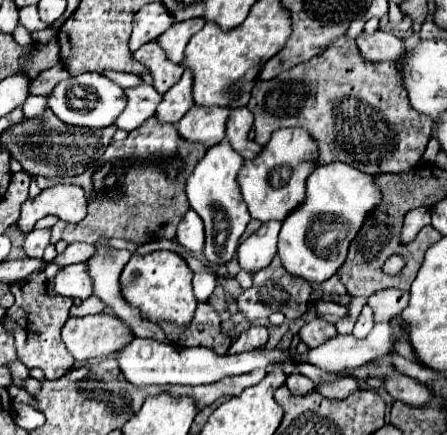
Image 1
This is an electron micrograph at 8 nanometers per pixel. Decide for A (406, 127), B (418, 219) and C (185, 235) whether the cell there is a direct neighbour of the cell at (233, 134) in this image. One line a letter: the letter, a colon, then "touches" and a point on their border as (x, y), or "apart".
A: touches (252, 113)
B: apart
C: apart

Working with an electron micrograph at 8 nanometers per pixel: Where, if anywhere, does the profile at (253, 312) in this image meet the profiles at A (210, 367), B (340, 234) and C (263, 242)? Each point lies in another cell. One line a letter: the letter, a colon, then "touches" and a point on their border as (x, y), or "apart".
A: apart
B: touches (291, 273)
C: touches (270, 262)

